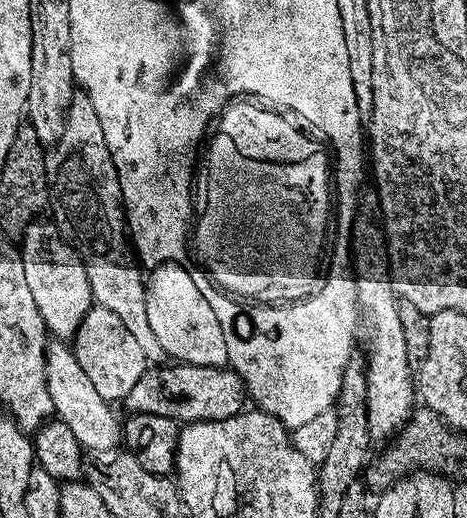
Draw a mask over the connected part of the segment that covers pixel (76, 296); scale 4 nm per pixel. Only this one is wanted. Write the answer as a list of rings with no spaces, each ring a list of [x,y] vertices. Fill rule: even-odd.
[[[33,222],[27,228],[26,232],[22,233],[21,236],[21,251],[23,254],[23,261],[25,262],[25,279],[29,282],[29,291],[33,294],[33,302],[37,302],[37,310],[41,314],[43,323],[46,331],[55,338],[71,338],[74,337],[76,330],[79,328],[79,324],[85,318],[85,314],[93,306],[91,299],[91,287],[89,286],[89,278],[85,274],[85,266],[83,265],[83,259],[79,257],[78,251],[66,239],[61,238],[61,233],[58,228],[55,227],[54,223],[47,222],[47,224],[39,224],[43,222]]]

